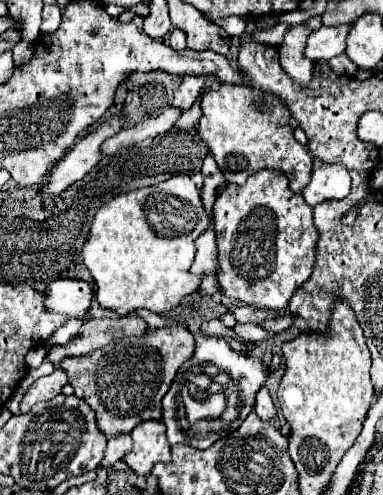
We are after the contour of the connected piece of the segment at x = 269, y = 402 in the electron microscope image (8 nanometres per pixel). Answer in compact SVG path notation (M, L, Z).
M261 387L259 393L255 395L255 413L265 421L275 417L275 413L277 413L275 405L273 405L273 399L271 399L271 395L269 395L269 391L265 387Z

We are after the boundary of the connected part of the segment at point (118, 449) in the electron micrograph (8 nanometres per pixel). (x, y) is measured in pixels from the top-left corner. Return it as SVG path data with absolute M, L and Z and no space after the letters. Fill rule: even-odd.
M117 435L115 439L109 439L101 465L103 467L113 465L115 461L123 459L125 453L129 453L129 451L131 451L131 435Z

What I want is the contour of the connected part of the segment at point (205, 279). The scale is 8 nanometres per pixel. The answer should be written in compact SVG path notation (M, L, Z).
M209 215L209 225L203 235L195 239L195 263L191 267L193 275L201 275L201 285L197 287L197 297L211 297L219 291L217 285L217 239L213 229L213 217Z

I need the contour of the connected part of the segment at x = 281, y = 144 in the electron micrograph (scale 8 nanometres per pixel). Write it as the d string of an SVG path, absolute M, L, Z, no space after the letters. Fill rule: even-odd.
M215 85L201 99L203 117L199 119L199 135L209 145L227 183L243 185L247 177L259 169L279 169L287 175L289 187L301 193L311 181L313 159L305 145L297 143L289 125L291 113L287 105L271 93L257 91L249 85Z

